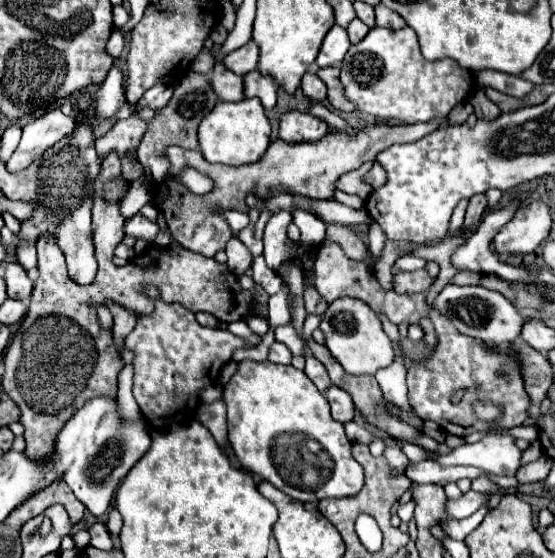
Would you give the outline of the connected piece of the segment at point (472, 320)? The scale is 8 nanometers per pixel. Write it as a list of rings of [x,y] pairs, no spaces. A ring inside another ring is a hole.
[[[447,284],[435,298],[433,308],[441,312],[453,326],[471,338],[479,338],[487,344],[503,346],[509,342],[515,342],[521,334],[521,324],[527,320],[527,316],[521,316],[519,310],[497,290],[489,290],[483,286],[457,286]]]

